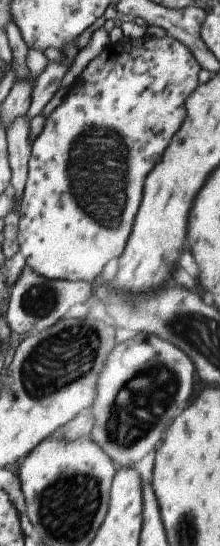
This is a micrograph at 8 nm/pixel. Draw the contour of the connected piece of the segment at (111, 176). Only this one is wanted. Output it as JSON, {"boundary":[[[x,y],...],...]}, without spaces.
{"boundary":[[[167,35],[161,38],[145,36],[139,40],[121,40],[116,44],[109,43],[109,46],[95,57],[69,86],[70,90],[63,104],[54,110],[48,117],[43,132],[33,142],[32,157],[30,160],[30,171],[22,205],[18,215],[18,243],[23,255],[26,256],[26,264],[31,266],[35,272],[41,273],[50,279],[72,280],[72,281],[93,281],[103,268],[109,264],[109,260],[119,258],[125,252],[127,240],[133,232],[133,222],[139,212],[139,206],[143,202],[143,188],[149,172],[155,168],[155,164],[161,160],[163,152],[171,144],[173,136],[181,130],[183,122],[187,120],[187,102],[192,92],[200,86],[200,72],[203,70],[200,61],[196,59],[192,50],[174,36]]]}

